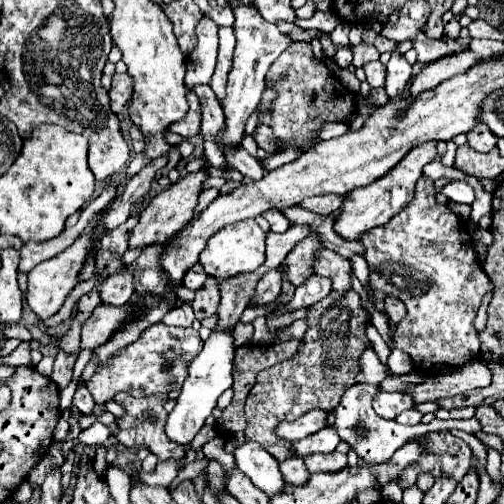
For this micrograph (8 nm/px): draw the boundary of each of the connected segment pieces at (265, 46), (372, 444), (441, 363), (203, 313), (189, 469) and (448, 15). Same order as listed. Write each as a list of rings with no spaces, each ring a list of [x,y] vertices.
[[[238,3],[234,7],[236,23],[234,23],[234,35],[236,35],[236,49],[234,49],[234,63],[232,71],[228,75],[228,85],[226,85],[226,97],[222,101],[224,109],[224,129],[218,133],[216,143],[218,149],[224,153],[226,147],[240,147],[242,137],[244,137],[244,125],[248,117],[256,111],[260,95],[264,91],[264,77],[270,69],[270,65],[278,59],[278,55],[292,45],[288,35],[278,31],[274,23],[268,23],[254,11],[254,7]]]
[[[368,347],[364,353],[362,353],[362,359],[360,359],[360,375],[358,375],[358,383],[354,387],[350,387],[340,405],[334,409],[334,415],[336,415],[336,431],[340,435],[342,441],[346,441],[356,453],[360,459],[364,459],[366,465],[374,467],[374,465],[380,465],[380,463],[386,463],[390,461],[390,457],[394,455],[396,449],[400,449],[404,443],[410,441],[410,435],[424,435],[424,433],[450,431],[452,429],[460,429],[469,434],[476,433],[481,430],[479,421],[473,417],[471,419],[450,419],[440,420],[433,419],[430,423],[418,423],[416,427],[408,427],[408,425],[400,425],[400,423],[394,423],[394,421],[388,421],[388,419],[382,419],[374,413],[372,409],[372,399],[374,395],[378,393],[378,387],[376,383],[382,381],[388,373],[386,373],[386,367],[380,363],[380,359],[376,357],[374,349]]]
[[[422,175],[416,181],[414,199],[402,213],[392,217],[386,225],[370,229],[360,237],[360,243],[366,247],[364,257],[370,265],[370,287],[374,291],[380,289],[386,295],[396,295],[406,305],[408,313],[404,321],[398,323],[394,333],[394,345],[398,349],[404,349],[414,363],[432,363],[434,367],[454,367],[478,357],[480,341],[472,323],[476,319],[482,297],[492,287],[492,283],[476,259],[466,223],[446,205],[436,201],[434,183],[428,177]]]
[[[208,277],[202,289],[196,291],[196,299],[192,301],[192,309],[198,321],[212,317],[218,309],[220,303],[220,291],[218,291],[218,281],[214,277]]]
[[[205,457],[202,460],[195,460],[194,462],[186,465],[183,469],[179,471],[177,477],[171,482],[171,484],[168,487],[168,490],[172,491],[184,480],[193,480],[198,475],[205,473],[208,463],[209,459]]]
[[[446,11],[442,19],[444,19],[444,29],[446,29],[446,35],[448,35],[450,39],[458,39],[458,37],[460,37],[460,23],[454,19],[452,11]]]

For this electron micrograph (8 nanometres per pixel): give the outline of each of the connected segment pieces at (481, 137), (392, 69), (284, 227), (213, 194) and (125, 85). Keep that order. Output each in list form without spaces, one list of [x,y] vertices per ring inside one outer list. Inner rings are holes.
[[[474,125],[468,133],[466,133],[466,143],[474,149],[474,151],[480,151],[480,153],[488,153],[496,147],[496,141],[494,135],[490,135],[490,131],[486,131],[486,127],[482,125]]]
[[[394,51],[390,63],[386,65],[386,85],[384,85],[384,89],[386,89],[388,97],[394,99],[394,97],[402,95],[410,77],[412,77],[412,65],[398,51]]]
[[[278,209],[266,211],[266,213],[264,213],[264,219],[270,223],[270,231],[272,231],[272,233],[284,233],[284,231],[288,231],[288,227],[290,227],[288,219],[286,219]]]
[[[206,189],[206,191],[202,191],[202,193],[198,195],[198,205],[196,205],[196,209],[198,209],[198,211],[204,211],[216,197],[218,197],[218,189]]]
[[[128,73],[122,75],[114,75],[112,77],[112,87],[108,91],[110,95],[110,109],[112,113],[120,113],[124,109],[124,105],[130,101],[130,91],[132,91],[132,81]]]

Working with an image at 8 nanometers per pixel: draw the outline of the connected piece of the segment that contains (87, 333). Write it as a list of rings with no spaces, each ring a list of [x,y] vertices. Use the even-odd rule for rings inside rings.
[[[126,303],[122,307],[98,305],[92,317],[82,325],[82,349],[96,349],[104,345],[116,331],[138,317],[142,317],[142,309],[136,303]]]

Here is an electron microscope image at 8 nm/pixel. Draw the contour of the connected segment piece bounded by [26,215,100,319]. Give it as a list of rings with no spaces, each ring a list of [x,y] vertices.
[[[100,215],[94,217],[94,223],[90,227],[86,227],[84,235],[80,235],[80,239],[74,241],[74,245],[66,251],[62,251],[60,255],[48,259],[48,261],[42,261],[40,265],[36,265],[30,273],[28,273],[28,291],[26,291],[26,301],[30,305],[30,309],[40,317],[40,319],[48,319],[52,317],[54,313],[58,313],[58,309],[62,307],[64,299],[68,297],[68,293],[76,287],[78,283],[78,271],[82,269],[84,265],[84,259],[90,251],[90,231],[94,229],[94,225],[98,223]]]

